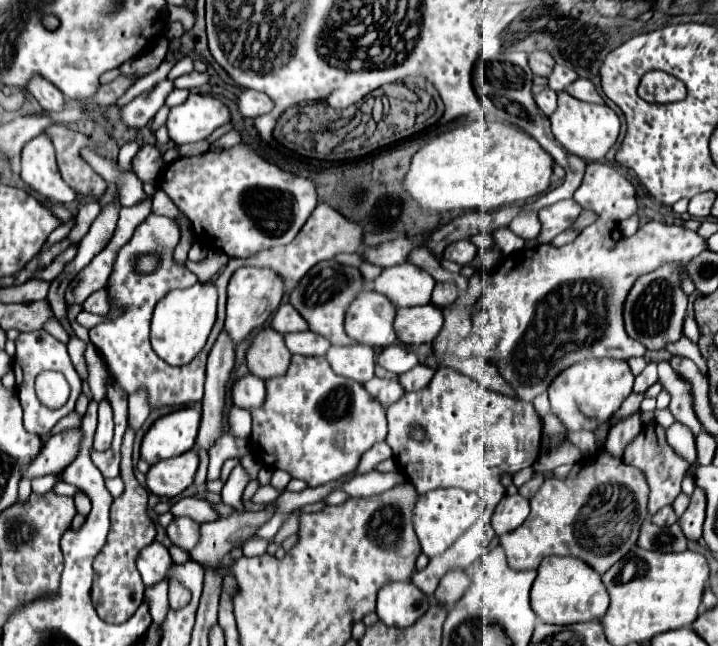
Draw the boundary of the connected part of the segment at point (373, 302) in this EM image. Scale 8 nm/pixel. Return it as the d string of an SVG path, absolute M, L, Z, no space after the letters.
M361 290L345 312L345 332L361 344L385 348L397 342L393 318L395 308L389 298L373 290Z

